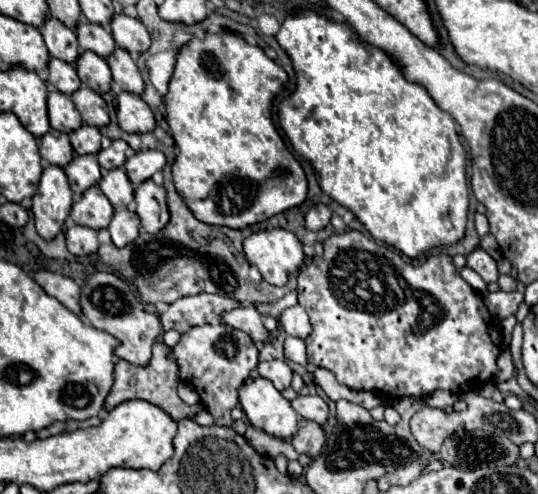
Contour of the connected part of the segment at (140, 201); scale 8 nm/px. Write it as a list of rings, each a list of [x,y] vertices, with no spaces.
[[[146,180],[136,186],[134,200],[136,200],[136,214],[142,222],[142,228],[150,234],[156,234],[168,222],[168,208],[164,198],[164,188],[156,186],[152,180]]]

